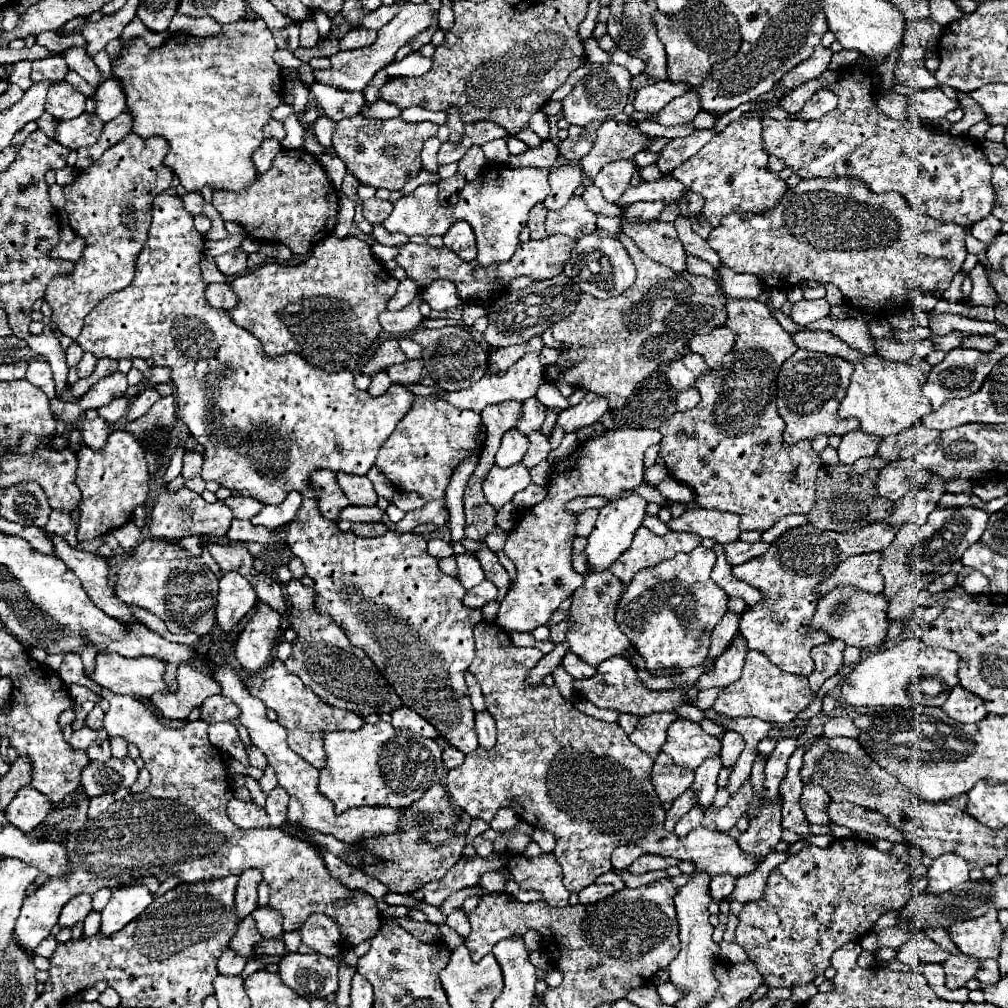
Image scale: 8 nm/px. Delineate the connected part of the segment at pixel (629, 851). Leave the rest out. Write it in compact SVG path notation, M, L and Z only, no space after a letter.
M622 845L622 847L618 847L612 853L612 867L614 869L626 869L640 855L642 855L640 847L636 847L636 845Z

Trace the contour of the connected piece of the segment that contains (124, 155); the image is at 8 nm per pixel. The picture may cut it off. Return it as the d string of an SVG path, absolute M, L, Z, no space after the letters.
M136 133L112 145L88 169L80 171L72 185L64 187L66 213L76 235L86 239L86 249L70 275L52 279L44 301L52 307L52 323L68 337L76 339L84 317L106 295L124 289L134 277L134 259L144 247L150 229L150 205L156 195L172 185L174 173L164 167L168 141L162 137L142 139Z

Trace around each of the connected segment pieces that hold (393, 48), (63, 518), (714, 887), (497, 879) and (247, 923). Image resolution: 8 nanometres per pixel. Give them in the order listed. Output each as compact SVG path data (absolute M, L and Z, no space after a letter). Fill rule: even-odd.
M402 3L398 7L398 13L396 17L378 29L378 39L374 45L370 47L364 47L364 49L354 49L354 51L340 51L336 55L330 57L332 61L332 69L328 71L314 71L314 77L316 81L320 83L326 83L326 85L332 85L332 87L338 87L338 89L344 89L344 91L362 91L368 81L376 75L376 71L384 69L396 55L396 51L406 45L412 37L416 37L418 33L422 33L424 29L428 29L428 25L432 25L432 21L436 19L438 15L432 13L432 9L428 9L428 3Z
M52 509L50 519L44 527L48 533L56 533L60 537L64 537L72 547L78 543L76 541L76 521L72 517L72 513L64 513L60 509Z
M732 875L712 877L712 881L710 881L712 897L714 899L724 899L726 895L730 895L734 891L734 883L736 883L736 877L732 877Z
M484 873L482 877L480 877L480 881L478 881L478 885L480 887L484 887L486 891L504 891L504 879L502 879L502 875L500 873Z
M248 915L248 917L244 917L244 919L240 921L238 931L236 931L236 935L232 937L232 941L230 941L230 947L232 947L234 953L250 959L250 957L254 955L254 949L256 949L256 945L258 945L260 941L262 941L262 937L260 937L260 933L258 933L258 929L256 929L256 921Z

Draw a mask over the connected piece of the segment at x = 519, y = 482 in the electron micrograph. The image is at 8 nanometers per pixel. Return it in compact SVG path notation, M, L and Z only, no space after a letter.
M516 463L512 467L492 467L484 479L484 495L486 501L494 509L502 509L506 503L512 501L512 497L526 489L530 485L530 473L522 463Z

